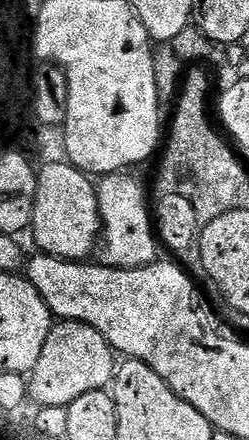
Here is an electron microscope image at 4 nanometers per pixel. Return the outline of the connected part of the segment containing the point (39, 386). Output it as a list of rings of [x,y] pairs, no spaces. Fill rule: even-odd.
[[[59,320],[54,325],[51,333],[42,347],[41,356],[37,361],[36,368],[29,373],[29,396],[32,401],[36,400],[36,405],[48,408],[49,406],[61,406],[66,408],[81,394],[89,394],[98,388],[106,389],[112,383],[117,367],[117,353],[93,326],[85,326],[81,322],[72,320]]]

